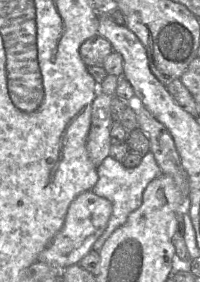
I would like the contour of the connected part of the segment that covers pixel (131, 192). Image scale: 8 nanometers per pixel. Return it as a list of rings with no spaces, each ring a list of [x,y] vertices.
[[[150,151],[142,157],[142,161],[135,168],[125,167],[122,162],[113,159],[110,155],[103,160],[97,167],[98,180],[92,188],[92,192],[111,202],[112,214],[104,232],[93,244],[93,250],[99,252],[111,234],[117,228],[124,225],[128,216],[141,206],[146,187],[158,177],[160,173],[160,168]]]

